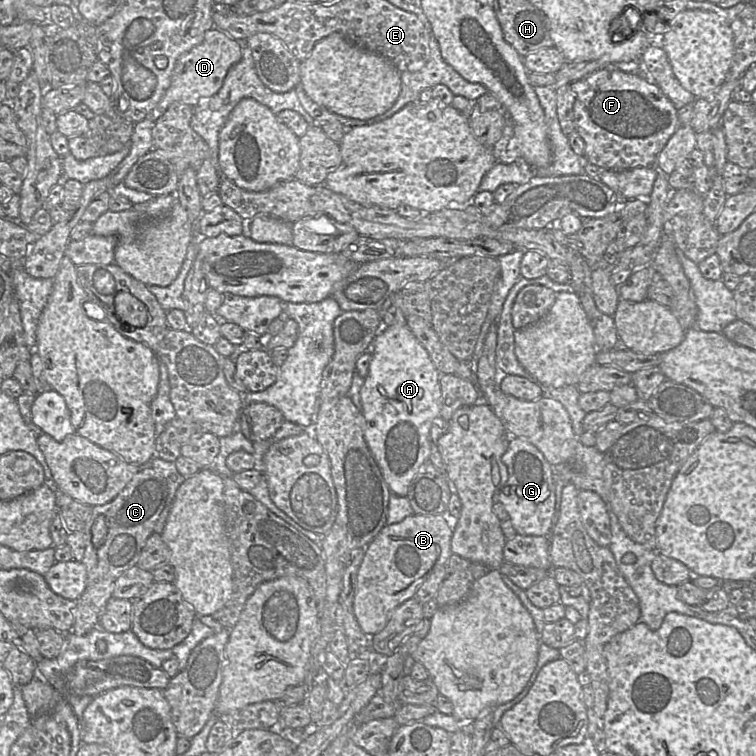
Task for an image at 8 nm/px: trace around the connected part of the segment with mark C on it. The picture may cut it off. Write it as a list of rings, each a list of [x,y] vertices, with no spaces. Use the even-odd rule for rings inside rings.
[[[148,467],[137,472],[126,487],[110,502],[92,506],[91,515],[85,523],[85,552],[82,562],[87,570],[84,593],[76,601],[72,632],[83,636],[96,627],[108,601],[113,597],[118,577],[136,566],[146,540],[154,532],[154,526],[167,504],[169,486],[166,477],[157,469]],[[104,515],[108,527],[106,540],[100,547],[92,543],[92,525],[96,518]]]

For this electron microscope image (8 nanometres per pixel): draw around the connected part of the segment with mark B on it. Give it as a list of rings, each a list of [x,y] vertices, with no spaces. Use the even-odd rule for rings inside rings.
[[[447,511],[443,514],[426,516],[413,514],[395,524],[386,524],[366,547],[357,573],[356,590],[353,600],[353,613],[361,630],[366,635],[379,633],[386,626],[396,607],[415,596],[419,586],[435,568],[445,566],[452,555],[451,539],[453,520]]]

